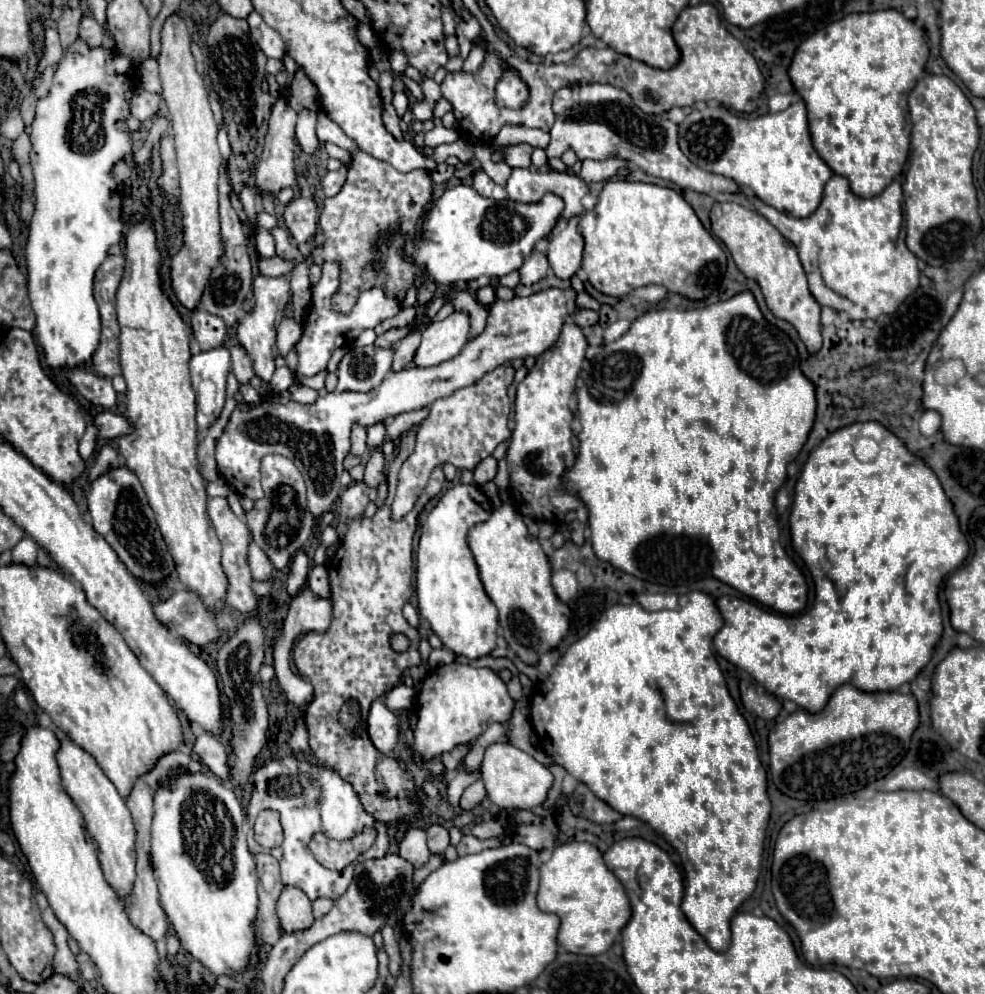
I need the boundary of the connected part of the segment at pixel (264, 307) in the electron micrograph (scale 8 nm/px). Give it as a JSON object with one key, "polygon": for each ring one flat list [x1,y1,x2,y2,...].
{"polygon":[[259,274,253,282,255,308,253,308,253,312,249,312,241,318,239,328,237,328,237,340,245,348,247,356,251,358,255,376,259,376,263,382,269,382,273,372,275,372,275,356,277,356,275,336,277,336,277,326,283,318,285,306,289,304,289,298,291,298,289,282,291,282,291,276,287,276,287,274,279,276,279,278,267,278,263,274]]}

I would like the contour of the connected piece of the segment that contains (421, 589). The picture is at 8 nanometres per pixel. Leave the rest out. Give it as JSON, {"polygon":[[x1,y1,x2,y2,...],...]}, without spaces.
{"polygon":[[455,484,449,488,421,526,417,548,417,600,419,614,431,624,443,646,469,660,495,650,499,616,495,604,485,594,475,558,467,546,467,532,491,516,491,504,479,486]]}

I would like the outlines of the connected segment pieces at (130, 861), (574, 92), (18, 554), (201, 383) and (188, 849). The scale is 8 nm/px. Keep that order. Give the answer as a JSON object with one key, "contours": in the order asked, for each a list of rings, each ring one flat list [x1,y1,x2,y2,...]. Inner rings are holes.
{"contours":[[[69,738,61,740,61,748,57,750,57,764,61,770,63,788,81,810,87,832,97,846,107,882,119,892,119,896,127,898,127,892,131,892,131,880,135,880,135,826,125,800,119,796,107,774,99,768,97,760]],[[577,84,561,88,555,94,553,112,557,120,549,130,551,144,545,150,549,158,559,158,567,148,573,148,579,160,605,160,617,156,635,162,647,174,671,180,681,188,689,188,693,192,727,192,745,200,743,190,731,178,705,172,689,162,689,158,679,148,677,124,673,124,665,116,647,116,645,112,639,112,631,96,627,96,627,92,623,92,621,88,609,84]],[[23,538,11,552,11,564,25,564,25,566,35,566,35,558,37,558,37,544,33,538]],[[225,346,199,352,191,358,191,382,197,394,197,428,207,430,225,406,225,384,229,374,229,350]],[[211,772,179,774,177,778,169,778,165,786,161,786,155,794,155,816,151,826,151,860,159,884,161,906,167,912,181,946,213,976,233,976,237,972,243,972,249,966,251,954,255,952,253,922,259,906,257,872,253,854,247,848,243,820,245,816,233,790],[221,856,231,856,233,868,227,878,215,880,211,872,217,872]]]}

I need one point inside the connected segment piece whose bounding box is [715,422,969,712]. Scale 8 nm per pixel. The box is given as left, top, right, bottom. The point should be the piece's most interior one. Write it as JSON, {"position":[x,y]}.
{"position":[879,634]}

